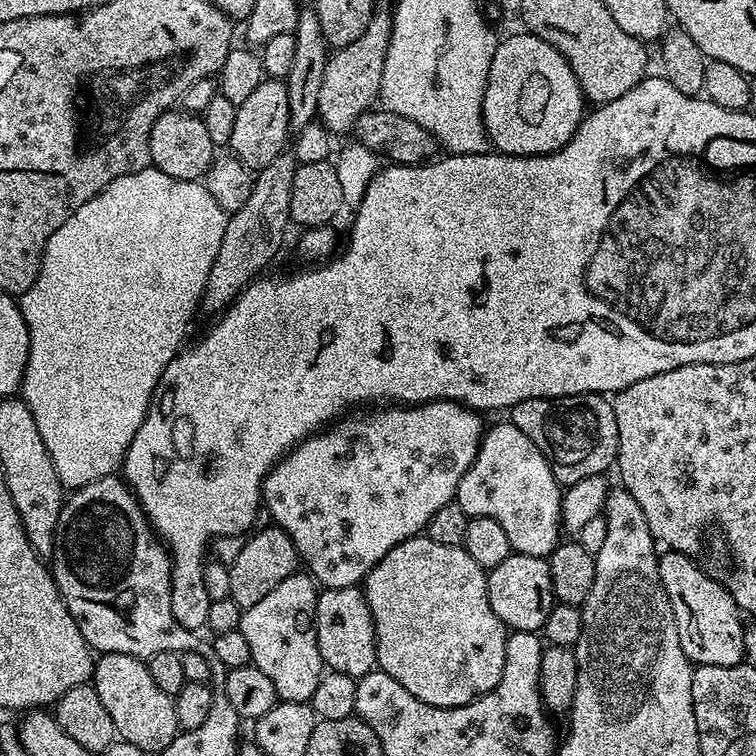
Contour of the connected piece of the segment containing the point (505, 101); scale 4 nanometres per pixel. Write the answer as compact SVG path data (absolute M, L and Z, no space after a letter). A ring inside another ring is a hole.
M520 30L517 36L508 36L499 41L494 50L494 62L490 62L488 85L484 88L484 129L489 145L506 156L545 156L557 152L578 130L586 115L584 91L580 89L570 62L542 38L527 30Z

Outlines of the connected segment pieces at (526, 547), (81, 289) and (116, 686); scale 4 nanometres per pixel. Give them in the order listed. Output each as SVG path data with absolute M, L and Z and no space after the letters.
M510 422L496 424L485 431L480 440L480 449L466 474L458 482L455 503L462 506L462 510L469 518L481 516L482 518L494 518L494 522L499 522L506 538L510 538L510 546L513 553L521 552L527 556L543 556L545 558L552 555L557 544L562 540L562 525L560 522L560 498L562 486L554 478L552 467L548 464L548 459Z
M151 166L138 170L134 174L126 174L122 178L114 178L110 186L103 188L86 206L82 206L50 234L50 242L46 242L46 250L42 258L42 266L34 286L26 290L18 298L20 313L30 334L30 350L24 367L24 380L20 383L24 405L34 414L34 422L38 422L38 434L42 434L42 442L46 442L46 450L52 453L54 470L58 474L60 484L66 490L75 490L106 478L104 468L112 473L123 465L124 455L138 434L138 426L148 413L147 404L152 401L154 390L162 378L162 370L170 366L173 356L80 356L80 336L168 336L168 340L179 340L185 343L188 336L188 323L192 314L201 305L204 287L210 278L210 266L214 266L214 258L218 258L218 250L222 246L222 234L226 234L229 213L214 202L210 190L200 180L183 180L170 178L170 174L162 174L162 170Z
M122 653L97 655L90 683L98 698L102 698L102 706L110 713L119 739L134 742L134 746L149 754L159 754L174 742L180 732L178 714L174 714L175 699L166 695L154 678L150 678L150 670L143 659Z

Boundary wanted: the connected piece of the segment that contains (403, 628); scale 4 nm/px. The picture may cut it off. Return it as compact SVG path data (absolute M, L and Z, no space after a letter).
M427 534L412 536L406 542L394 546L394 550L390 550L390 554L386 554L386 558L382 558L382 562L378 562L374 566L374 570L370 570L370 574L362 585L362 591L370 606L370 614L376 631L376 662L379 671L390 674L390 678L402 682L402 686L406 686L406 690L410 690L410 694L414 694L414 698L418 698L430 706L453 708L468 704L482 694L494 690L494 686L498 686L506 662L506 642L509 629L498 618L498 614L494 614L494 610L490 606L488 572L480 568L478 562L474 562L474 558L470 558L470 554L462 546L459 548L442 546L442 542L434 542Z

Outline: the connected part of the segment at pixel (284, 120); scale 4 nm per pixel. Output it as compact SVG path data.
M265 78L258 90L236 109L234 134L230 134L230 152L250 170L259 170L274 162L285 151L290 135L290 104L286 102L286 86L280 78Z

